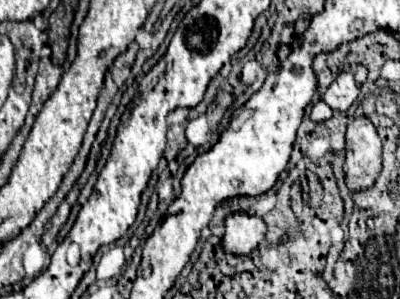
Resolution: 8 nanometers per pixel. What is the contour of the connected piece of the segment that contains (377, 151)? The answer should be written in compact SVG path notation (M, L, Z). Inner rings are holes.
M354 118L346 130L346 186L352 192L370 188L382 170L382 142L368 118Z

